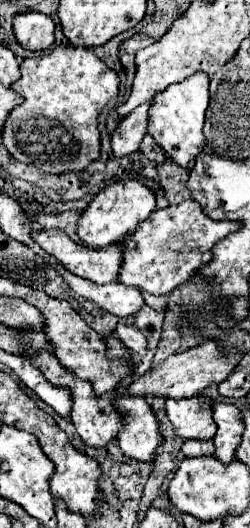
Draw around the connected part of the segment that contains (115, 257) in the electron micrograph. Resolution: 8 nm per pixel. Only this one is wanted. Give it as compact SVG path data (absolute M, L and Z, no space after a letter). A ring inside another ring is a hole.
M48 229L48 231L34 231L32 233L32 239L50 255L54 255L70 273L78 275L78 277L84 277L88 281L94 281L94 283L114 283L118 281L118 271L122 267L122 247L120 245L108 245L104 249L90 249L90 247L84 247L76 241L72 241L64 231L56 231L56 229Z

